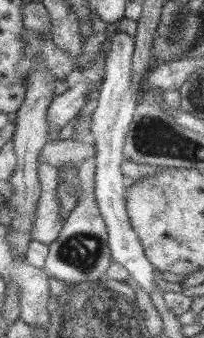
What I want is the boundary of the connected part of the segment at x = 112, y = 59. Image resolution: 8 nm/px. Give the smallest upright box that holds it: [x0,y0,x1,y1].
[88,32,157,295]

